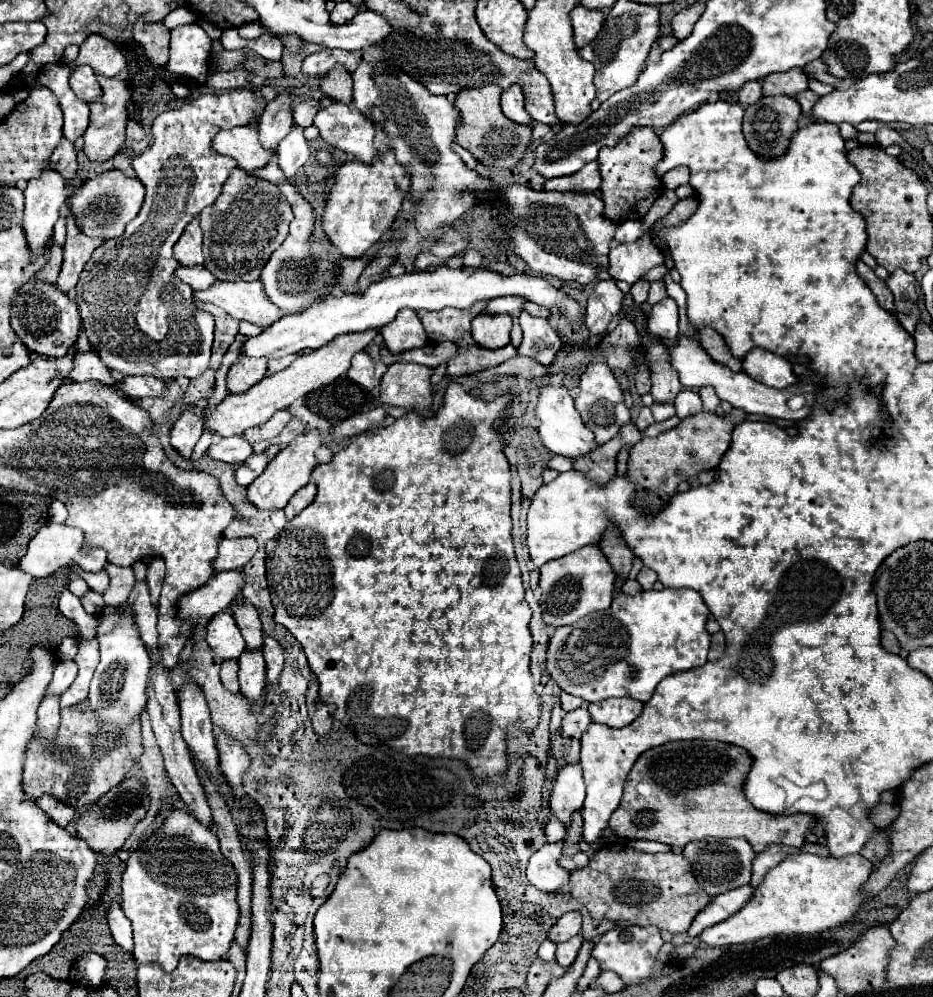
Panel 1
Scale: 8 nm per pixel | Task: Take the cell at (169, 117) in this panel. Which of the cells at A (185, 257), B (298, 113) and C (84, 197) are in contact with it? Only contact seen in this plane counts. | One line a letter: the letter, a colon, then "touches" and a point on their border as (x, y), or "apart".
A: touches (178, 238)
B: apart
C: touches (137, 213)

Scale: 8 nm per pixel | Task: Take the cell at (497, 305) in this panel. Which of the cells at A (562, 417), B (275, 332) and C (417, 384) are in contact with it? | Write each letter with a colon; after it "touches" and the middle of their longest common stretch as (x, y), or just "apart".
A: apart
B: touches (509, 295)
C: apart

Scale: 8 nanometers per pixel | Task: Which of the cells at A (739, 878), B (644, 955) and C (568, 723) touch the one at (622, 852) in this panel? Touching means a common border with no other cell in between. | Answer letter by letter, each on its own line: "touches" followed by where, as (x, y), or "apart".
A: touches (695, 877)
B: touches (645, 926)
C: apart

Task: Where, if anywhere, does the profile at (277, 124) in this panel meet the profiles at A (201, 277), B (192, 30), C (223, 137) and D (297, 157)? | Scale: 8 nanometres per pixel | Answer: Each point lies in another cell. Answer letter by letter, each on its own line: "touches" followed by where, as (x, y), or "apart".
A: apart
B: apart
C: touches (261, 143)
D: touches (284, 138)

